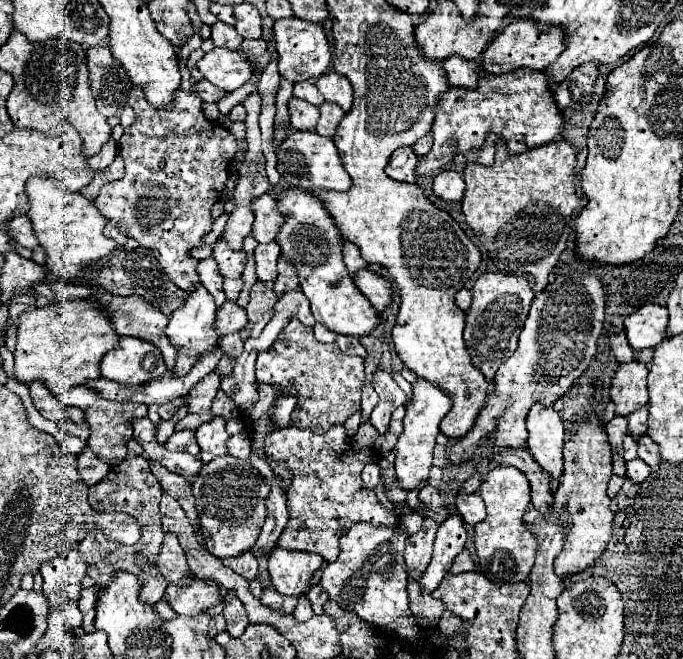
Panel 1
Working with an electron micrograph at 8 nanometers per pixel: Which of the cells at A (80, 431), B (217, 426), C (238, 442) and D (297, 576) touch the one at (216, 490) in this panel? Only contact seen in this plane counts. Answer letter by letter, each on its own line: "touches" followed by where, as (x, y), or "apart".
A: apart
B: touches (215, 458)
C: touches (237, 457)
D: apart

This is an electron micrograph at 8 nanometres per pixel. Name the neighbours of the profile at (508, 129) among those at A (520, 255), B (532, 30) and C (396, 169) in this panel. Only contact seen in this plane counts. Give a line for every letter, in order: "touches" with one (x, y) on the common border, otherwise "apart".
A: touches (527, 150)
B: touches (515, 70)
C: touches (414, 168)

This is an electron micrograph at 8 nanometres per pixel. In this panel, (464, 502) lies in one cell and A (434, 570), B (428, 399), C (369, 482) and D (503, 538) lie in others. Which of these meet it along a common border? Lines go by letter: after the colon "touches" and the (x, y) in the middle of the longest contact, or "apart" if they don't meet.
A: touches (461, 516)
B: apart
C: apart
D: touches (485, 509)

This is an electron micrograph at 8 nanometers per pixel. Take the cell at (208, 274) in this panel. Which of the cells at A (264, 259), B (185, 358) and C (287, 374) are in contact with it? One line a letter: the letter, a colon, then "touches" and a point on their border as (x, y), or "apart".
A: apart
B: touches (210, 294)
C: apart

